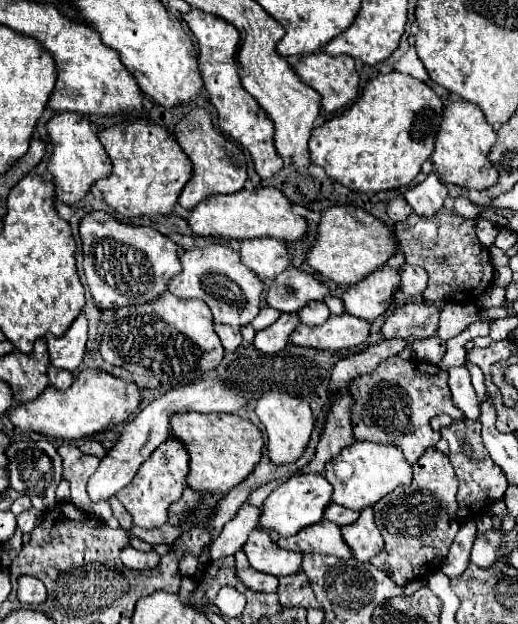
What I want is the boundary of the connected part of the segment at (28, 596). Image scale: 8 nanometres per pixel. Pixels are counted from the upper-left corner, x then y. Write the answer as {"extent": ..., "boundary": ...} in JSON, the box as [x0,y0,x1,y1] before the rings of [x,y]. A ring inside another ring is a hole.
{"extent":[18,576,46,604],"boundary":[[[20,576],[18,600],[24,604],[42,604],[46,600],[46,586],[34,576]]]}

